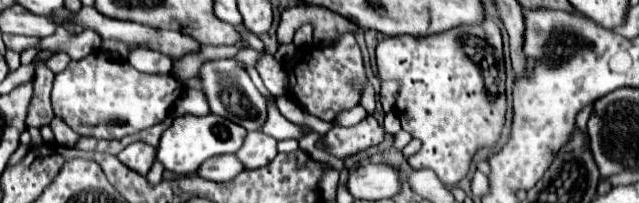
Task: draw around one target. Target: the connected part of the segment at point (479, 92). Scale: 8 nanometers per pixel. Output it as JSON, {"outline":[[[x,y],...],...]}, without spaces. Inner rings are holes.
{"outline":[[[484,20],[478,26],[450,28],[450,32],[438,32],[438,36],[394,36],[384,38],[376,46],[376,68],[380,80],[402,80],[402,90],[396,100],[396,116],[402,122],[402,128],[410,132],[412,138],[422,140],[420,152],[408,158],[408,164],[414,170],[430,168],[446,186],[458,184],[466,174],[472,162],[472,156],[484,148],[498,142],[504,112],[504,60],[502,60],[502,36],[500,28],[492,20]]]}

